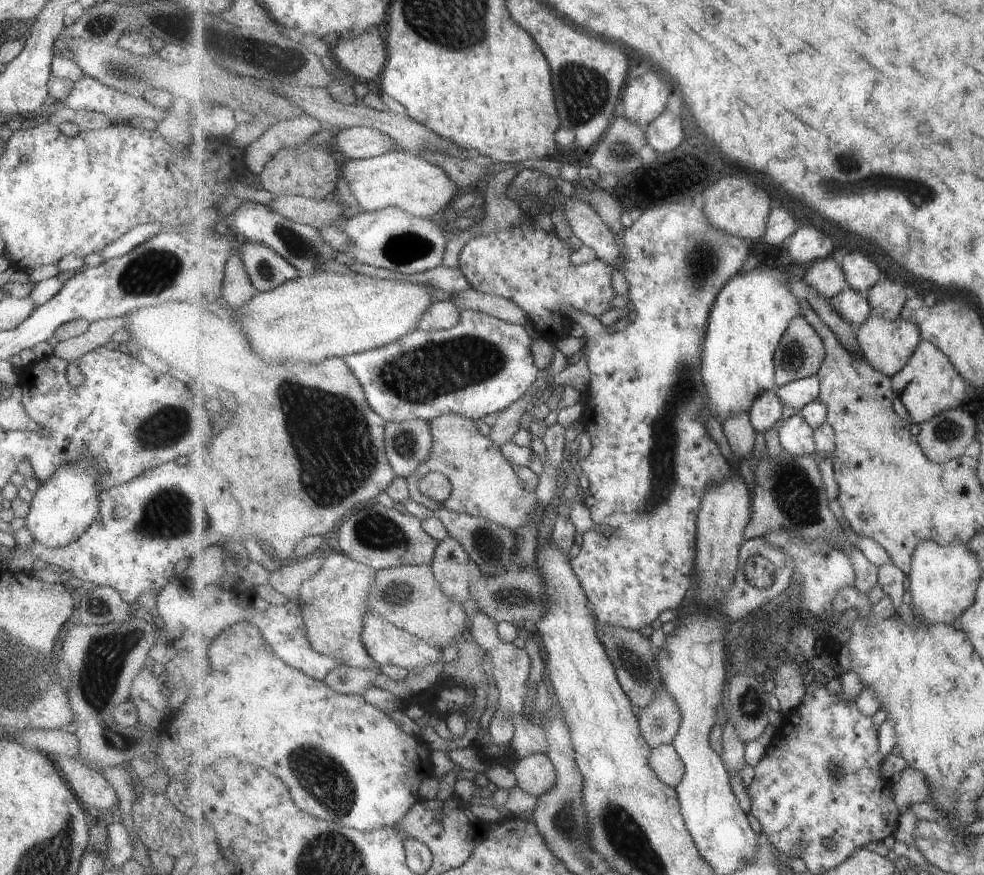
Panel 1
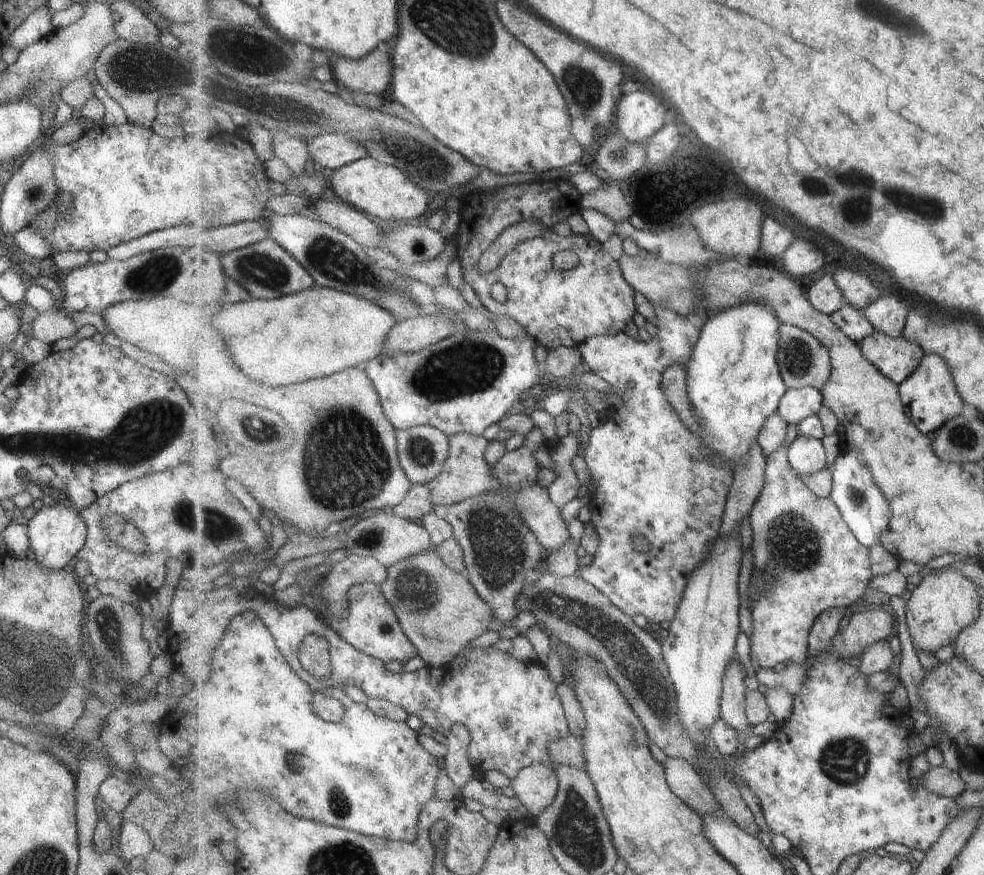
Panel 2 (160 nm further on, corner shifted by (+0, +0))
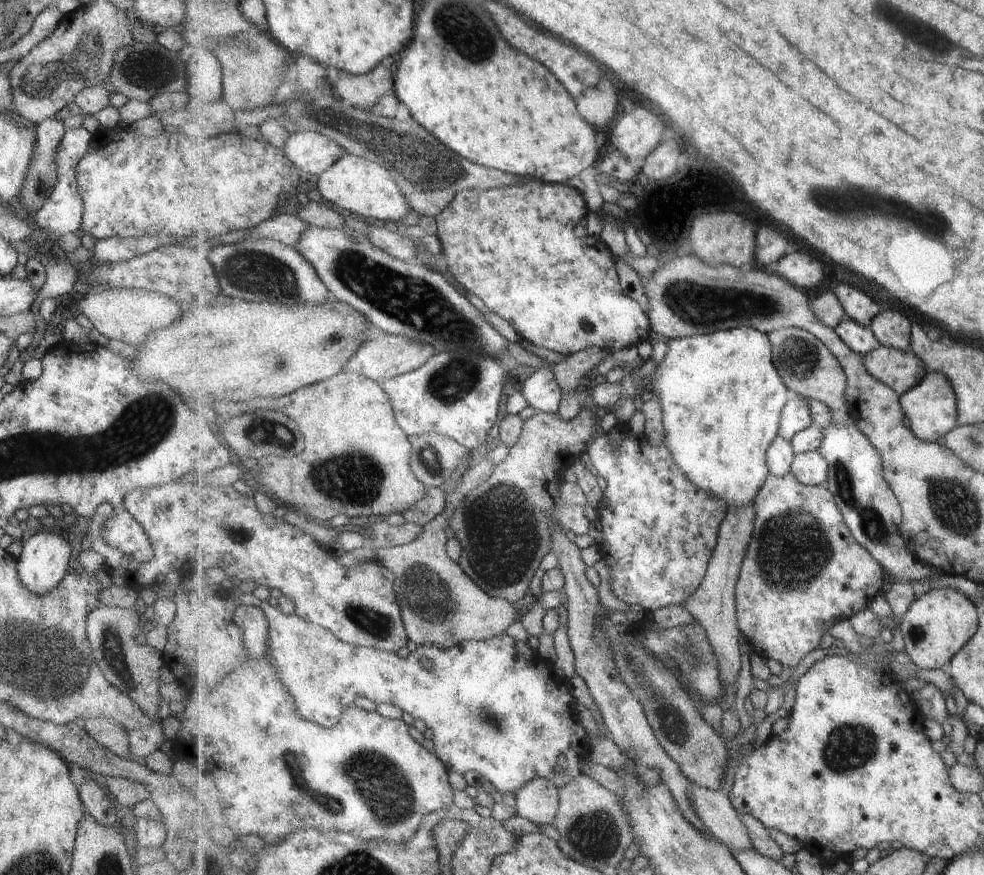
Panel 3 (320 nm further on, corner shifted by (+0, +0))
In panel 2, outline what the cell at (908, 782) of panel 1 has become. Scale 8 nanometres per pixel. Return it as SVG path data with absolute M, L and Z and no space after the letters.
M943 766L930 767L922 777L925 788L939 796L955 798L967 790L967 782L959 774L959 770L949 770Z

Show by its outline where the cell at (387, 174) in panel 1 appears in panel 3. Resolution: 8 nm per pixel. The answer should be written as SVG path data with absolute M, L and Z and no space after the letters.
M345 153L333 166L330 166L323 174L318 176L317 190L327 202L349 210L353 216L361 214L365 218L375 218L378 223L390 224L395 227L398 227L399 220L403 220L409 214L409 211L412 210L401 187L392 177L389 170L372 160L352 155L351 153Z

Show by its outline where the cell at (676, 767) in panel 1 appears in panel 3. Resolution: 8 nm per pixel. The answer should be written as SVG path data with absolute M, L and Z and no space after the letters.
M695 783L691 784L690 797L692 798L693 806L696 808L697 814L702 818L705 826L708 826L709 834L735 853L749 849L753 850L754 844L749 836L746 824L741 820L739 812L737 812L731 799L728 797L729 793L725 792L725 790L715 792L714 790L700 787Z

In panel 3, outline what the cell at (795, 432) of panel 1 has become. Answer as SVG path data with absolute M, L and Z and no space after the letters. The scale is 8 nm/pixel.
M820 450L796 454L792 472L804 485L814 487L828 479L829 463Z

